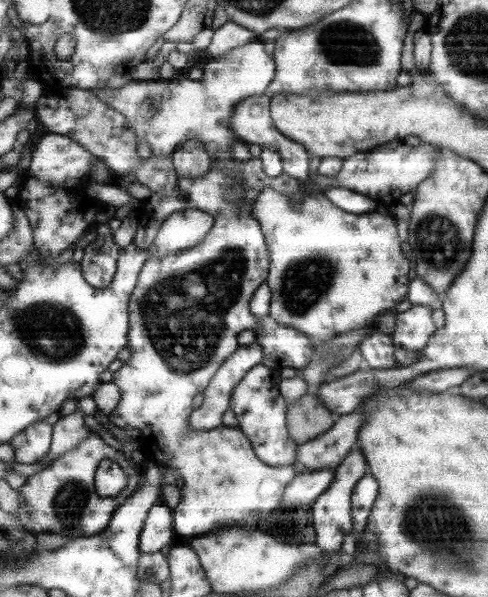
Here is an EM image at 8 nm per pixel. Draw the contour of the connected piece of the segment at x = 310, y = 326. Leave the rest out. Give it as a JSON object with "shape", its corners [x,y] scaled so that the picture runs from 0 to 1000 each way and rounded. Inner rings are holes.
{"shape":[[[539,315],[535,325],[516,343],[516,360],[529,369],[537,387],[545,395],[545,407],[551,410],[553,422],[553,457],[551,466],[545,469],[547,477],[553,481],[555,508],[553,508],[553,531],[570,541],[572,546],[588,546],[600,551],[621,554],[625,561],[635,566],[654,564],[654,571],[674,571],[695,558],[707,558],[732,551],[746,549],[750,544],[764,543],[764,538],[777,526],[791,521],[805,519],[826,501],[826,494],[834,491],[834,451],[822,447],[822,402],[820,394],[814,394],[814,374],[805,363],[785,363],[777,357],[760,355],[740,360],[719,360],[719,355],[707,357],[701,348],[693,348],[676,333],[666,330],[666,325],[656,320],[650,325],[635,328],[619,327],[617,337],[602,338],[594,328],[584,327],[580,322],[564,315]]]}

